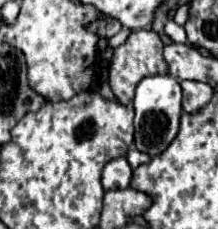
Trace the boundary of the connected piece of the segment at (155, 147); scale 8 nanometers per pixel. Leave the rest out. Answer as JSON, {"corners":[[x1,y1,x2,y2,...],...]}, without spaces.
{"corners":[[152,75,144,77,134,95,134,145,138,151,150,157,160,155,176,137,180,115,182,115,182,89,172,75]]}

